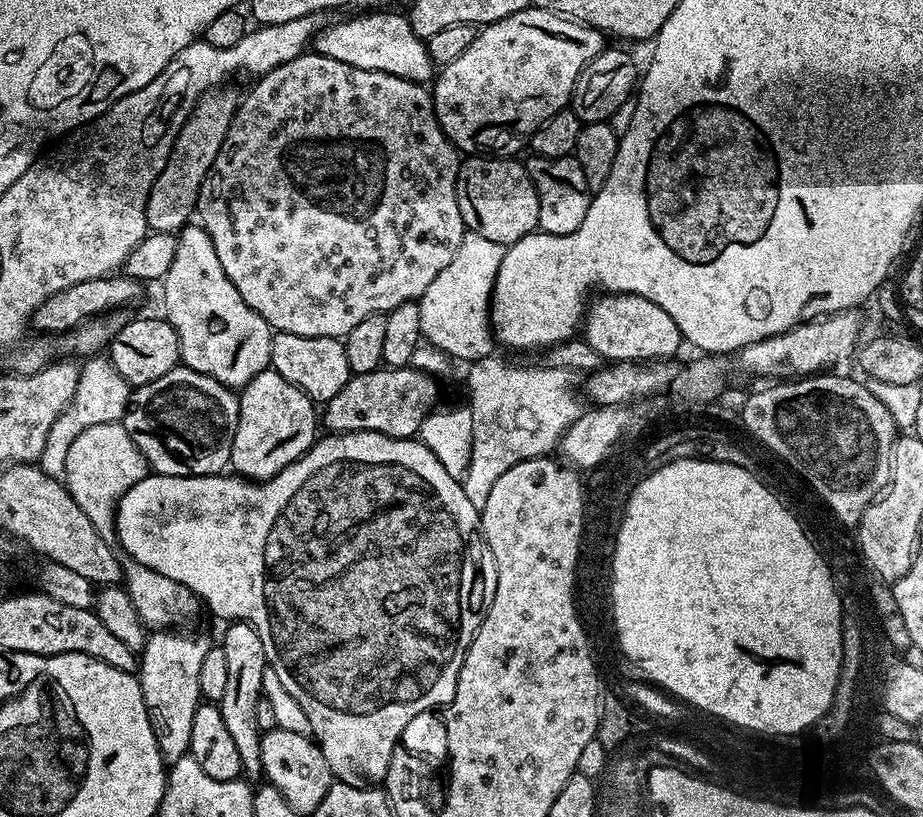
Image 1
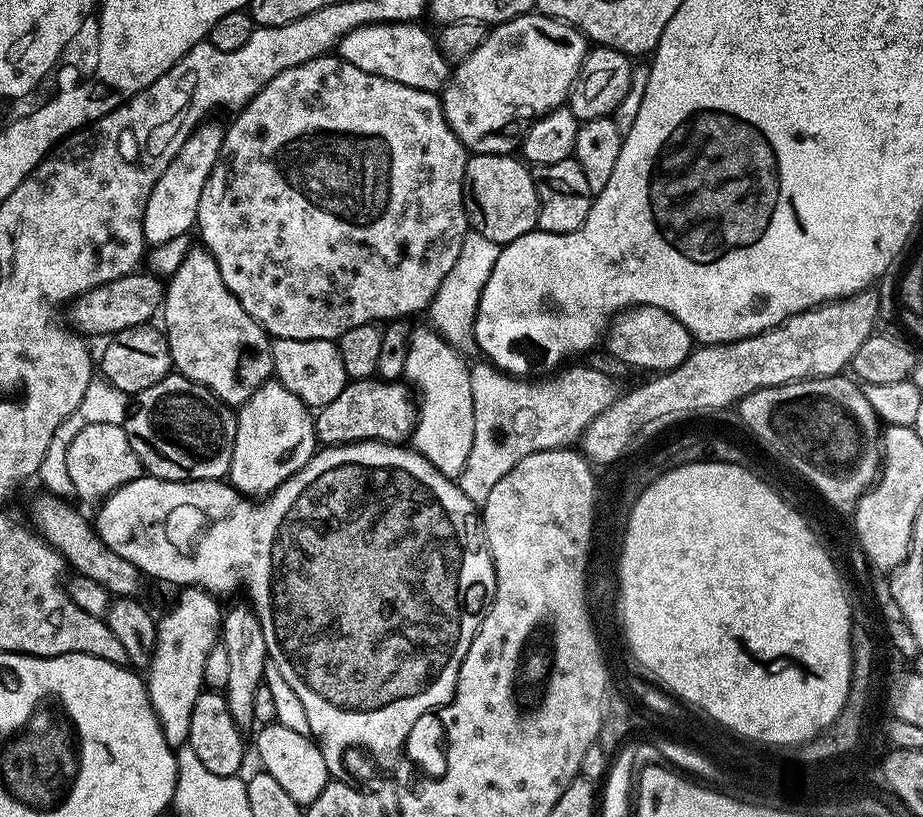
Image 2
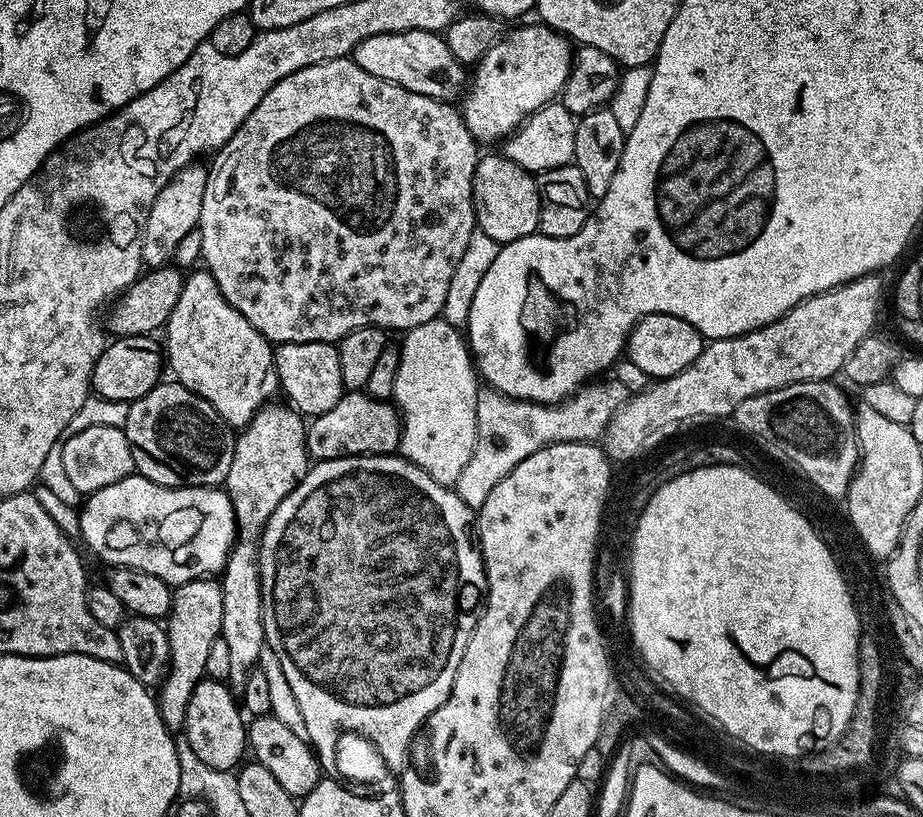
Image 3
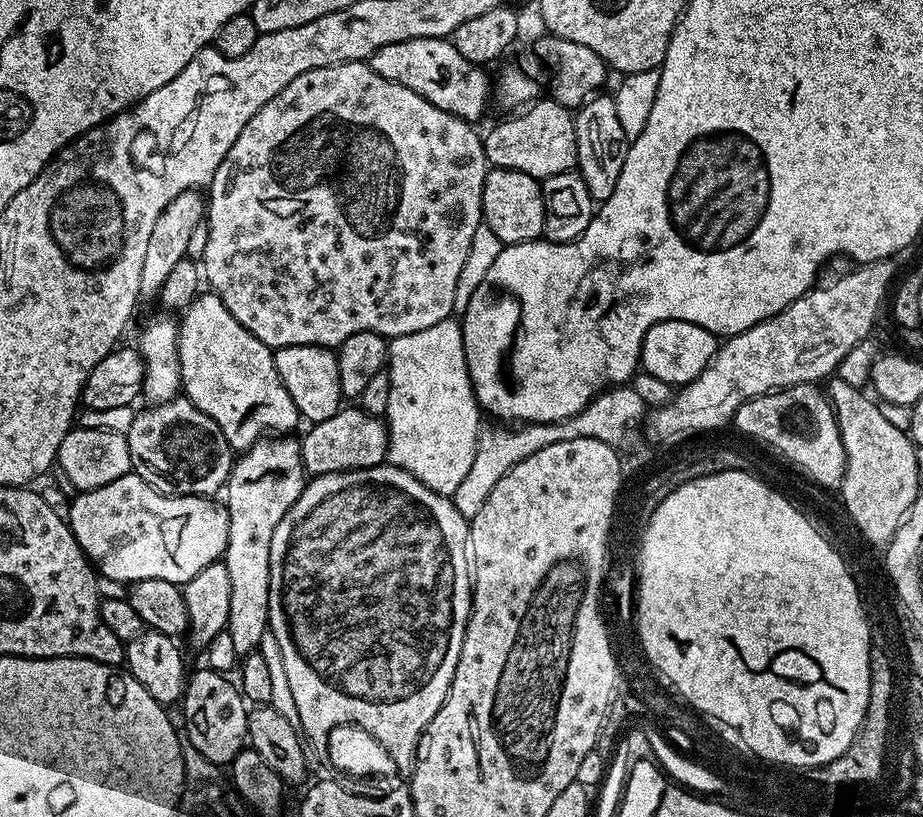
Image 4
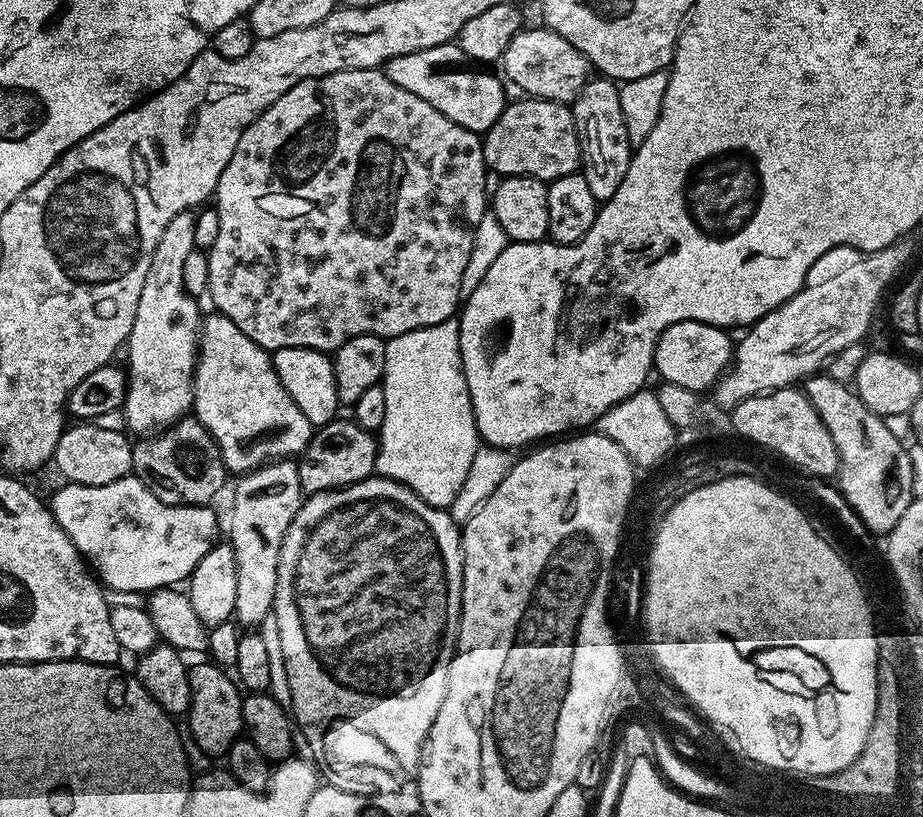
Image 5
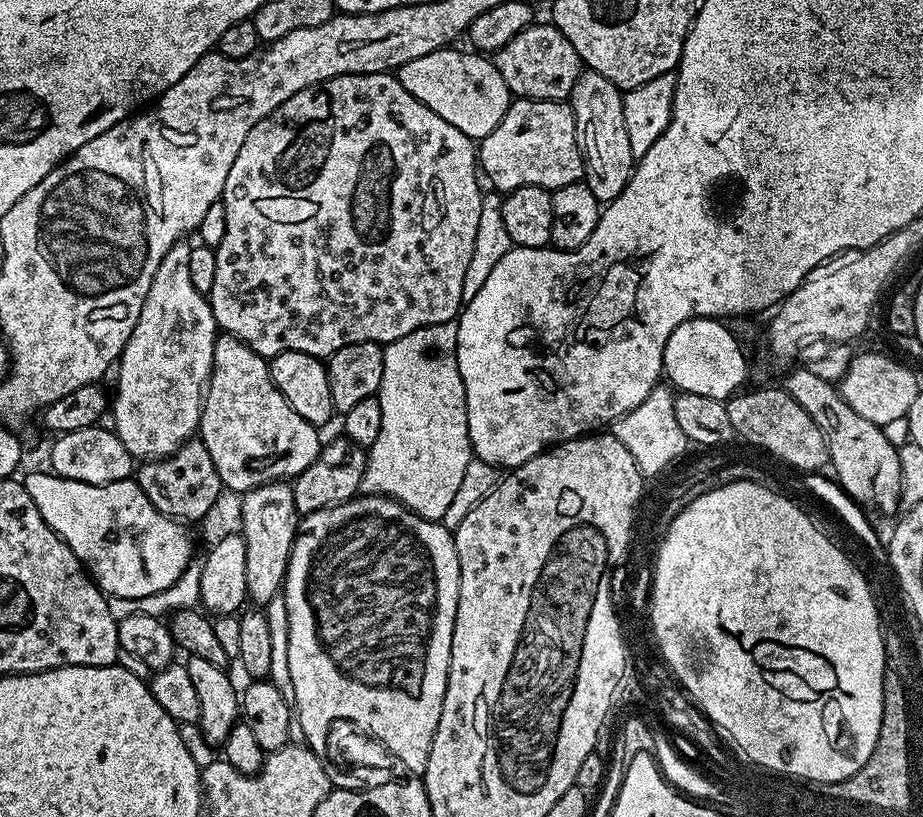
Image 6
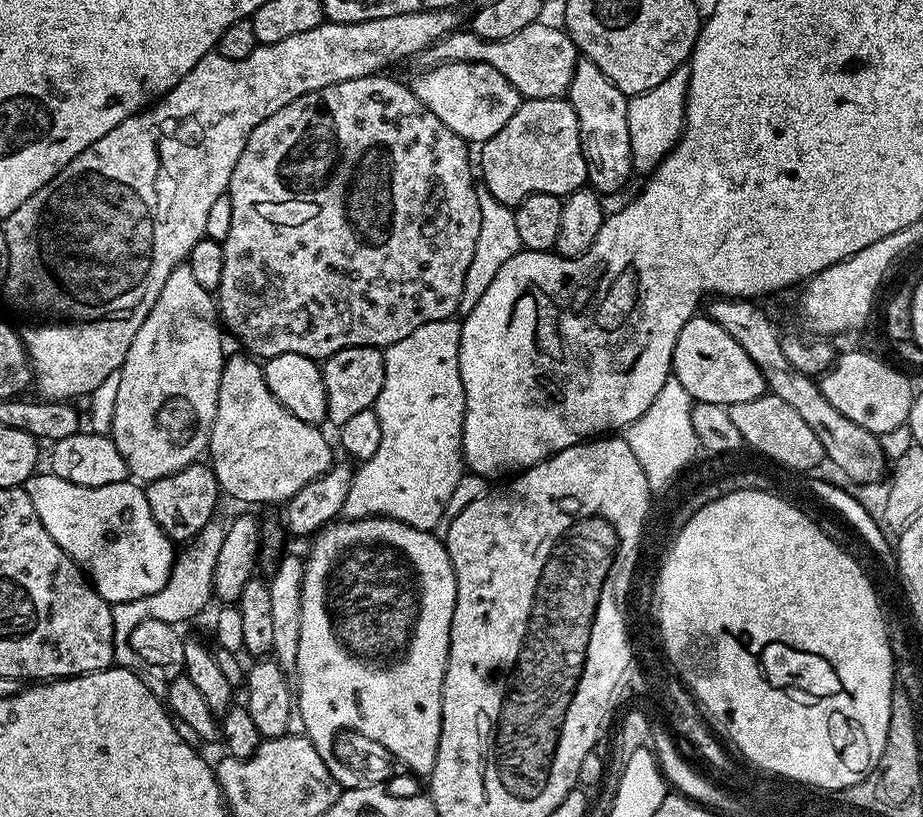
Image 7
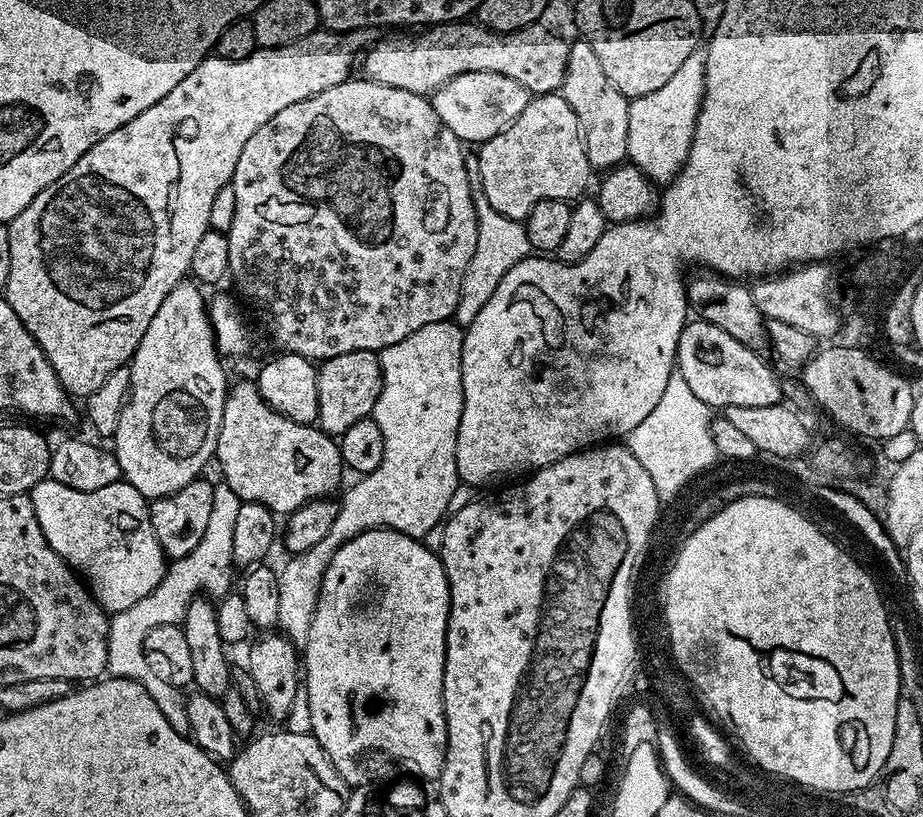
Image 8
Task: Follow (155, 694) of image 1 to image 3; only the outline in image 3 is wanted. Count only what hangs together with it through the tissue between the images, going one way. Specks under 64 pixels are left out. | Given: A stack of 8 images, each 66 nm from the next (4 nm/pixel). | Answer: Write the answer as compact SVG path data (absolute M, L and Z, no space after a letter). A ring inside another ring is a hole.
M212 578L191 580L175 585L172 589L172 609L166 617L168 641L170 642L170 662L163 684L158 688L160 717L169 732L176 734L183 729L186 718L186 706L190 706L190 694L194 686L205 679L206 657L210 654L210 645L220 639L222 630L222 590Z

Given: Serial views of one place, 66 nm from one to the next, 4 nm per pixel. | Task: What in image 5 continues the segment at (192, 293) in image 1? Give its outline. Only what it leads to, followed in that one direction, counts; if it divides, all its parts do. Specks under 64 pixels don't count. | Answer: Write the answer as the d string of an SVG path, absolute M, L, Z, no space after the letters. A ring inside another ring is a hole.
M205 315L200 326L192 412L220 447L225 469L243 474L273 460L299 457L312 440L314 425L294 406L294 398L278 382L270 353L250 342L230 318L211 315Z

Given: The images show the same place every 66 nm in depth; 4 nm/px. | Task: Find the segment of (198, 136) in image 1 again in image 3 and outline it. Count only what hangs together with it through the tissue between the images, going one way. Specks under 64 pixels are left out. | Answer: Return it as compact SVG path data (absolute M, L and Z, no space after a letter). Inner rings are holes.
M203 163L187 164L158 194L144 223L142 258L149 269L165 267L175 257L178 242L197 231L202 214L202 194L206 194L208 168Z

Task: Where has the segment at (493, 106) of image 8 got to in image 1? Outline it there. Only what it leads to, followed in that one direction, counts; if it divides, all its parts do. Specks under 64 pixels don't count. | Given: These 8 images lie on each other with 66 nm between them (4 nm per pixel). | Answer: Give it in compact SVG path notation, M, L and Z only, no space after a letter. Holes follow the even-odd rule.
M368 10L363 14L349 15L352 16L349 20L340 20L337 24L329 23L315 35L315 51L326 58L338 58L338 62L346 62L346 66L406 76L416 84L427 85L434 76L427 43L414 34L407 15L384 11Z

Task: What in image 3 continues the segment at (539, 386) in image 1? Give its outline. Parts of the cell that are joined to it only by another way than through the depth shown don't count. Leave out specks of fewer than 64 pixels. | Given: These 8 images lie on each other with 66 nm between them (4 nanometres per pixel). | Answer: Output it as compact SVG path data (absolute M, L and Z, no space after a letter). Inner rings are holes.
M611 378L593 379L558 404L532 404L528 400L504 396L493 388L481 387L476 407L478 434L474 454L470 454L470 462L466 462L462 474L458 474L458 482L454 486L458 498L462 498L468 508L479 510L486 498L490 498L490 490L494 490L494 486L498 486L498 482L518 466L518 462L526 462L530 454L551 444L599 441L629 395L622 382Z

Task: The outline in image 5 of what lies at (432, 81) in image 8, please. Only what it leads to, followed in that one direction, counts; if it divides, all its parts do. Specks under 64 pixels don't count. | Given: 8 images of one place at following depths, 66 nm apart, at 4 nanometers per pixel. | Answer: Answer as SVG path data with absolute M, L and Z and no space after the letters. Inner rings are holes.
M525 26L518 34L514 34L514 38L510 38L510 46L506 46L502 61L503 75L506 80L508 75L507 83L517 84L525 97L553 100L571 106L578 94L582 94L594 69L582 53L574 50L574 46L562 38L562 34L546 26L539 27Z

